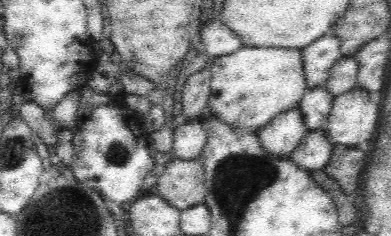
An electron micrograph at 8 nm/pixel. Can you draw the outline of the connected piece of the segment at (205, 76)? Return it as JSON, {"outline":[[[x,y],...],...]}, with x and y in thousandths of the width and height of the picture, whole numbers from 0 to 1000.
{"outline":[[[532,280],[514,301],[494,309],[465,373],[468,487],[481,504],[522,500],[517,475],[532,449],[540,394],[540,309]]]}

